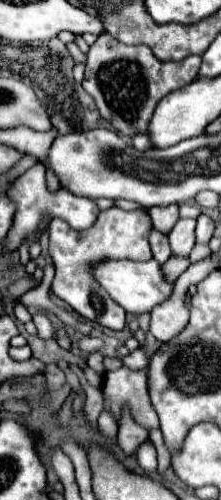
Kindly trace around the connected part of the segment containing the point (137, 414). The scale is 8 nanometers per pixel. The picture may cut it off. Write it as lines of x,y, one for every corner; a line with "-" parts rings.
122,366
116,372
104,376
104,410
114,412
120,418
122,406
130,406
134,420
146,430
158,428
158,416
150,404
148,396
148,376
146,370
132,372

